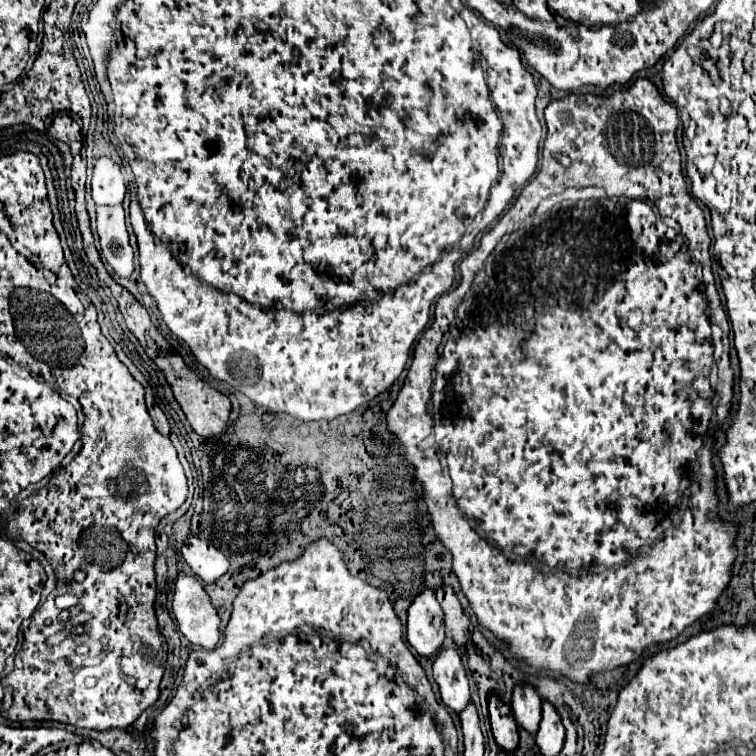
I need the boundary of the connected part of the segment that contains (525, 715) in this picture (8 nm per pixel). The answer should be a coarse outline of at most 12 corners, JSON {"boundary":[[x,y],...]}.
{"boundary":[[516,685],[510,707],[518,727],[534,735],[542,701],[530,685]]}

